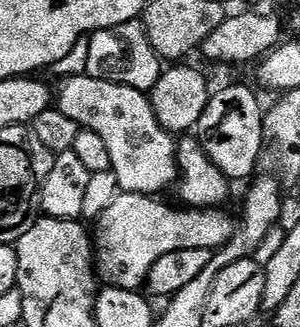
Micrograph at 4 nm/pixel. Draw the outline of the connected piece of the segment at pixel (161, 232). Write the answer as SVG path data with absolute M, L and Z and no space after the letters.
M119 193L111 207L95 221L95 271L103 285L116 286L125 290L141 289L149 277L152 265L162 256L176 251L213 250L217 251L234 237L235 219L231 219L219 207L180 207L168 206L153 195L142 193Z

